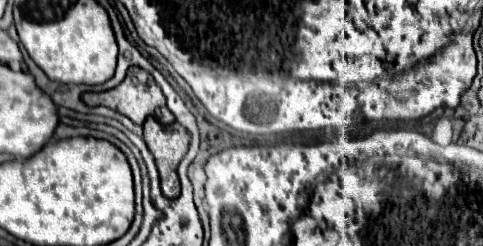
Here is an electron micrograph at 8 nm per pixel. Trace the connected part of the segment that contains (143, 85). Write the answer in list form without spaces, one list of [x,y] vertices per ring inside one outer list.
[[[132,66],[124,78],[122,84],[118,84],[116,88],[112,90],[106,90],[106,92],[86,92],[82,96],[82,100],[88,104],[88,106],[108,106],[124,116],[128,116],[134,124],[144,124],[144,120],[152,114],[156,114],[156,118],[160,120],[160,124],[172,124],[174,122],[174,116],[172,112],[168,110],[166,106],[166,98],[160,90],[160,86],[156,84],[156,80],[142,68],[138,66]]]

